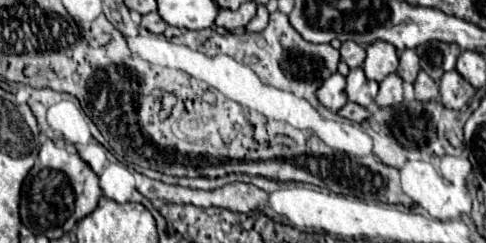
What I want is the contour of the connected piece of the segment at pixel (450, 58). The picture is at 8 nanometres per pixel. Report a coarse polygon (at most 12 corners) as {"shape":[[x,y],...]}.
{"shape":[[430,41],[416,47],[420,67],[434,81],[452,71],[460,49]]}

